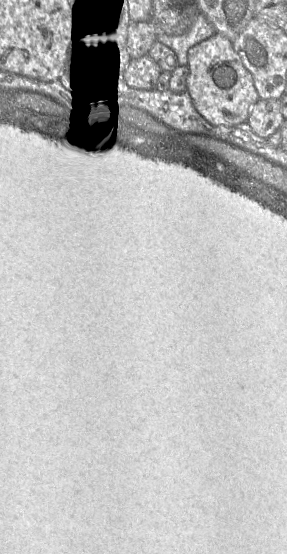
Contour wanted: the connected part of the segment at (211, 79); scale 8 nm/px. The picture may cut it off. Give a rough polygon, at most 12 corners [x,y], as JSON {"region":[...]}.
{"region":[[223,34],[187,53],[186,91],[215,126],[246,122],[259,100]]}

